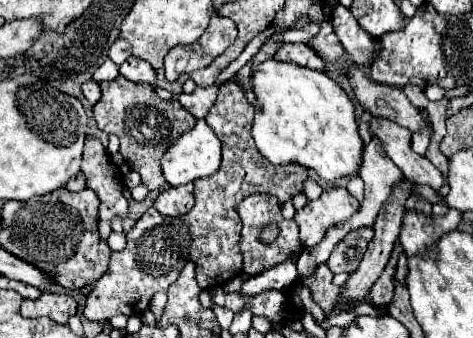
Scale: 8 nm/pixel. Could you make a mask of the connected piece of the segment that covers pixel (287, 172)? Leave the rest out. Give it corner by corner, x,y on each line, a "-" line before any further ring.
235,81
223,83
215,105
205,117
223,143
223,161
219,171
211,177
193,181
195,205
189,213
181,217
167,217
155,207
149,207
143,213
137,225
127,233
127,247
111,253
107,273
87,295
83,315
89,321
105,321
119,313
131,317
147,311
153,295
157,291
167,291
189,261
197,263
197,283
201,289
221,287
241,273
241,221
237,203
253,193
269,193
277,199
289,201
295,193
301,193
303,181
307,179
307,169
303,169
303,165
271,165
255,149
255,141
251,137
253,117
255,107
249,105
239,85

